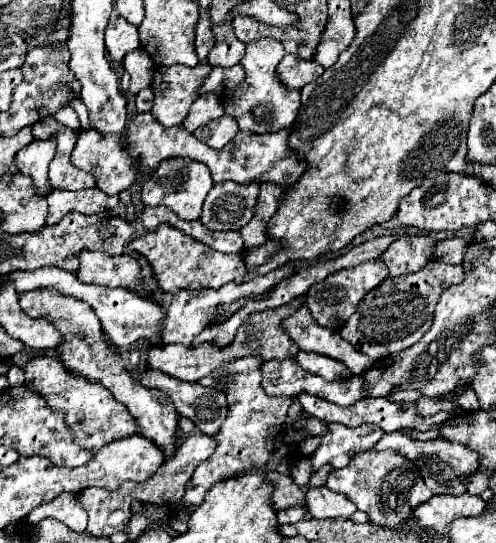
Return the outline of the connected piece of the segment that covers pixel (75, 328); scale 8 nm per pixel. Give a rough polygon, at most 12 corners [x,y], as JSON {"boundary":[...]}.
{"boundary":[[41,288],[27,316],[63,334],[71,374],[111,390],[137,434],[175,454],[179,416],[163,390],[129,374],[87,302]]}

